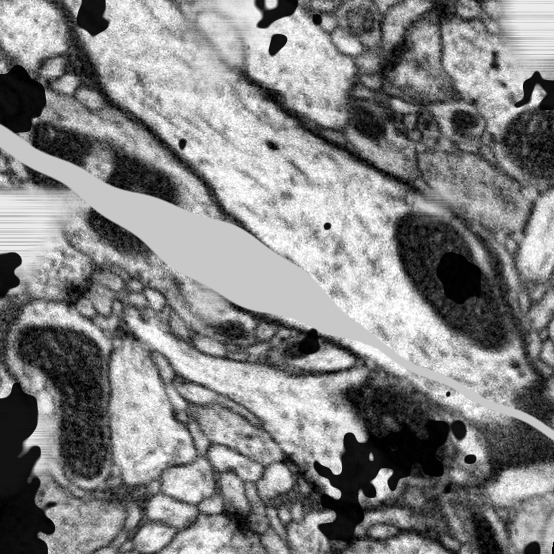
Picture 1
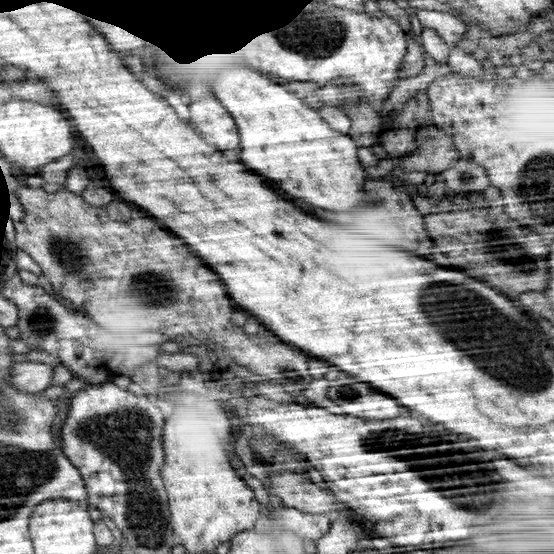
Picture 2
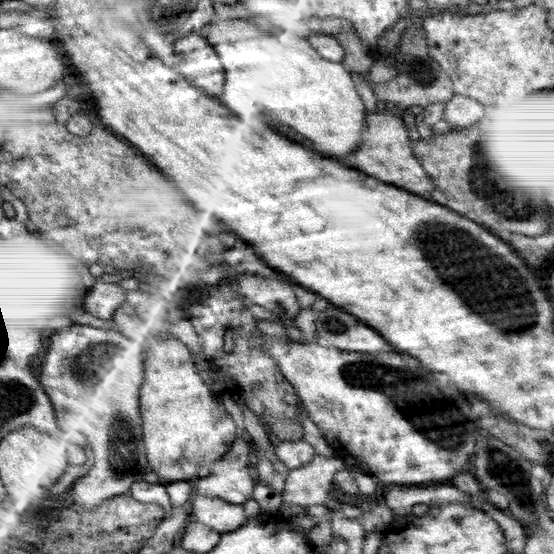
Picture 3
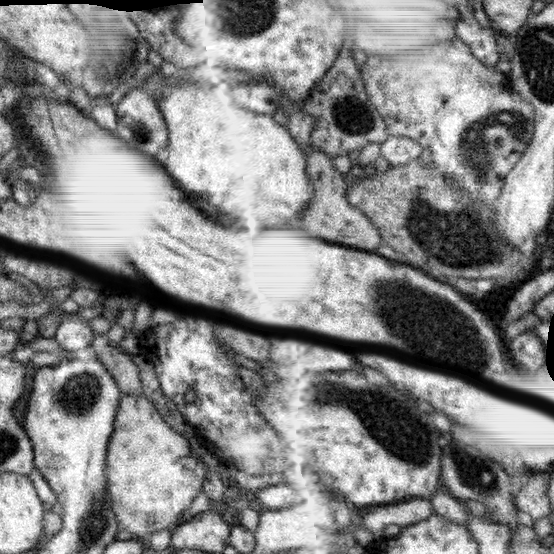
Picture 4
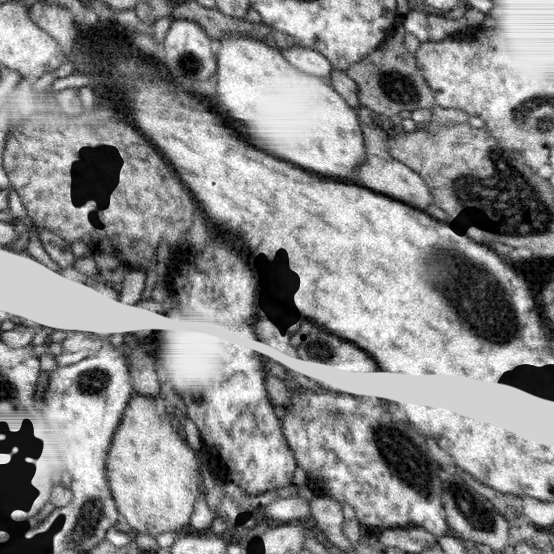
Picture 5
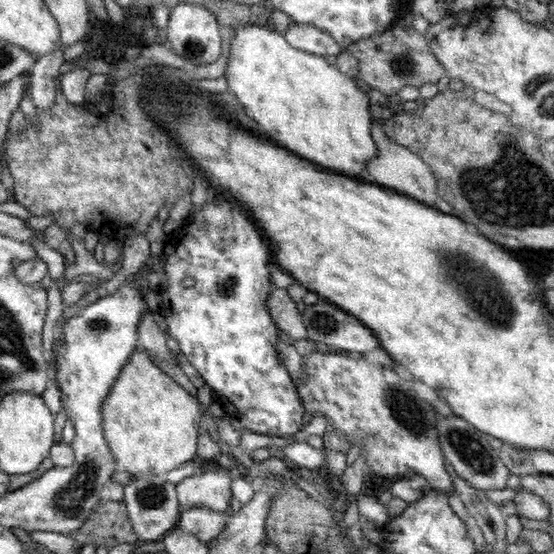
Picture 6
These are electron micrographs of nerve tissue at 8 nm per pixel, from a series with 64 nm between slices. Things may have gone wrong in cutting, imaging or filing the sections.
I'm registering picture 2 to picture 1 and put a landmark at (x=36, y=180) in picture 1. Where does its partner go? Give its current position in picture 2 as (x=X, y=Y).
(x=59, y=270)

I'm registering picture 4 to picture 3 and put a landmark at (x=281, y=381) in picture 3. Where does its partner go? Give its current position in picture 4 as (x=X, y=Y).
(x=250, y=421)

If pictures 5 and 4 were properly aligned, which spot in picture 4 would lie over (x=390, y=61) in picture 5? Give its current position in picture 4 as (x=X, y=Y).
(x=343, y=87)

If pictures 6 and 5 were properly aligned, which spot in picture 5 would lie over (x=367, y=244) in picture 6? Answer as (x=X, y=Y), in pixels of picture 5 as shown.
(x=368, y=256)

